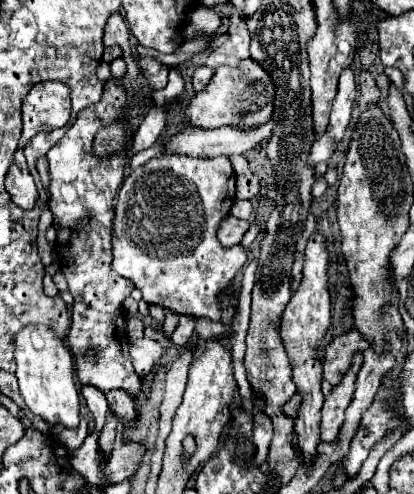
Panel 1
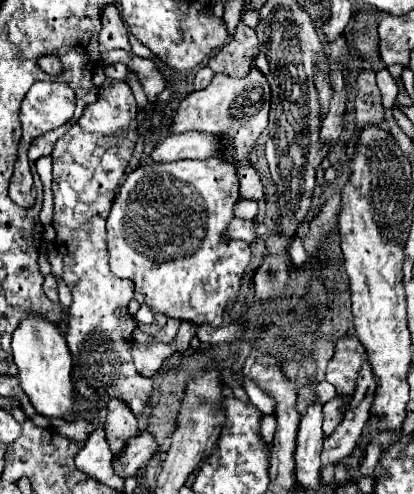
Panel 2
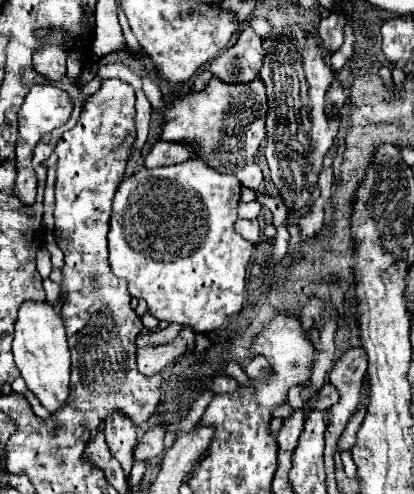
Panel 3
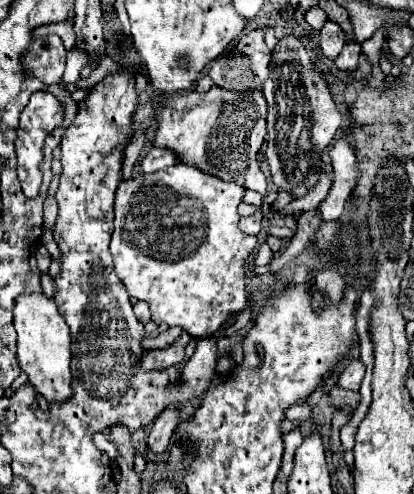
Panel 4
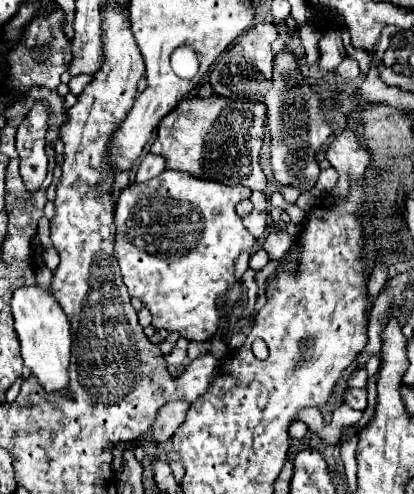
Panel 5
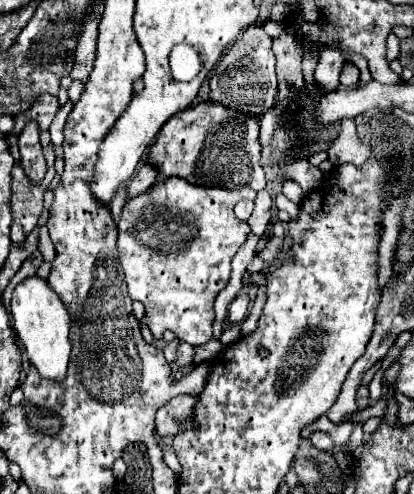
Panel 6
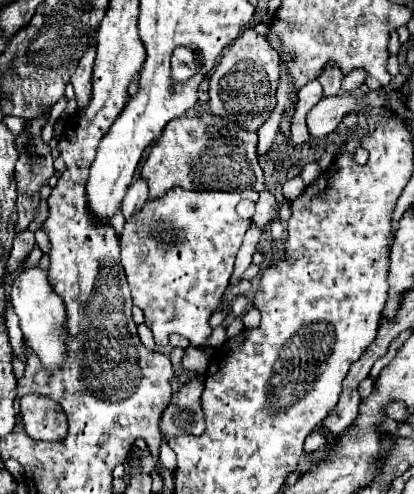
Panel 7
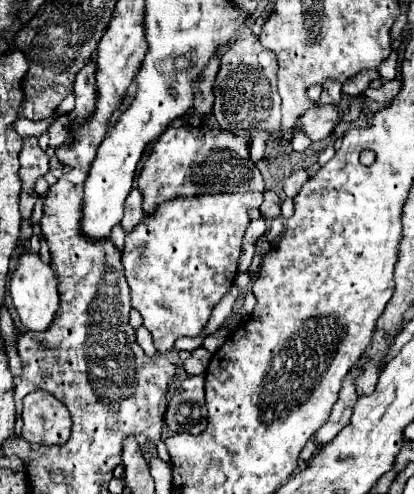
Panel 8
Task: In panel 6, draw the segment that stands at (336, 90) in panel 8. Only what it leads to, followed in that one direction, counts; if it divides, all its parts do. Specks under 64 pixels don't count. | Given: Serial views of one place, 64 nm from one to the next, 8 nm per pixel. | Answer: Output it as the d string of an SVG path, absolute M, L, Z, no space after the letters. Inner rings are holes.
M324 48L324 52L320 52L320 60L314 72L316 82L320 82L324 88L334 90L338 86L338 76L344 64L344 56L340 56L340 52L336 52L336 48Z

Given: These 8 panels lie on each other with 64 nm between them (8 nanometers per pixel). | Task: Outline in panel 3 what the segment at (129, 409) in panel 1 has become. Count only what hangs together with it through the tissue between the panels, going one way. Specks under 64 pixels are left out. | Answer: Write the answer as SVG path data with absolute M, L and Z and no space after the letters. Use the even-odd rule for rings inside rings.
M112 412L112 416L104 420L104 434L112 456L122 464L122 470L128 476L134 464L132 450L136 446L136 424L132 424L128 416L120 412Z

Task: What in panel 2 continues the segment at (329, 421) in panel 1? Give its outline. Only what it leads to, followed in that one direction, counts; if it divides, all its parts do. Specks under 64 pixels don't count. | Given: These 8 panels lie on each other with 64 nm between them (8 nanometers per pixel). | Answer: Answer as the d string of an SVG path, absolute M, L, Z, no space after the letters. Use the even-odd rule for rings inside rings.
M336 396L334 400L330 400L330 402L326 402L324 404L324 438L328 438L334 430L336 430L336 426L340 424L340 420L342 420L342 406L348 402L348 398L346 396Z

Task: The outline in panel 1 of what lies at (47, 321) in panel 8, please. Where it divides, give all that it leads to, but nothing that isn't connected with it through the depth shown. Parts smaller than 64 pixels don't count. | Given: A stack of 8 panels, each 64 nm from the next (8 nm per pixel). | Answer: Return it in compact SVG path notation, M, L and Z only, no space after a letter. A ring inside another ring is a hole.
M32 324L22 328L16 334L16 378L18 388L24 398L26 408L40 416L44 422L52 426L64 428L78 428L80 424L80 394L74 382L74 368L72 368L72 354L62 340L58 340L50 328L42 324Z

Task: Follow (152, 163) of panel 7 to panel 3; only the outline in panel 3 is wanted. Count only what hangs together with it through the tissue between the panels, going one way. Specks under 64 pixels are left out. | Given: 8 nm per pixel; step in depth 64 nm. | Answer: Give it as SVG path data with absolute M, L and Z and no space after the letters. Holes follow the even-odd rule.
M142 62L142 70L134 70L140 78L142 78L142 90L146 92L146 96L154 111L163 113L163 119L166 120L164 124L164 130L162 130L162 138L164 140L186 140L190 144L198 142L196 148L198 148L198 154L204 162L208 162L212 168L220 170L220 172L232 172L238 176L238 180L252 188L252 190L264 190L264 178L262 178L262 172L260 168L256 166L254 162L254 154L260 146L260 142L264 140L266 136L266 110L268 110L268 98L266 98L266 86L262 82L260 76L256 76L252 82L240 82L240 84L228 84L228 82L222 82L222 80L216 80L212 78L210 80L210 86L206 86L202 92L190 92L186 94L186 98L178 98L174 100L168 108L164 107L162 100L163 95L160 93L160 89L154 82L150 82L146 70L144 70L144 62Z

